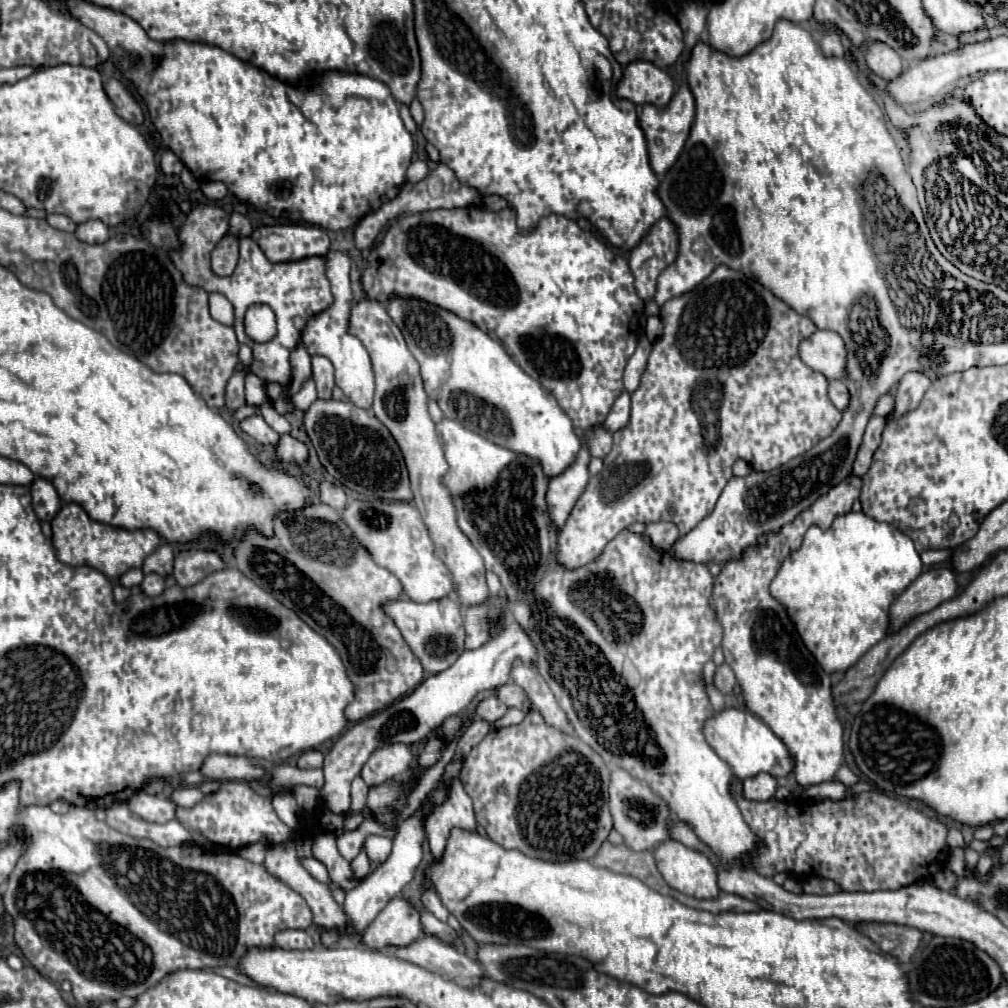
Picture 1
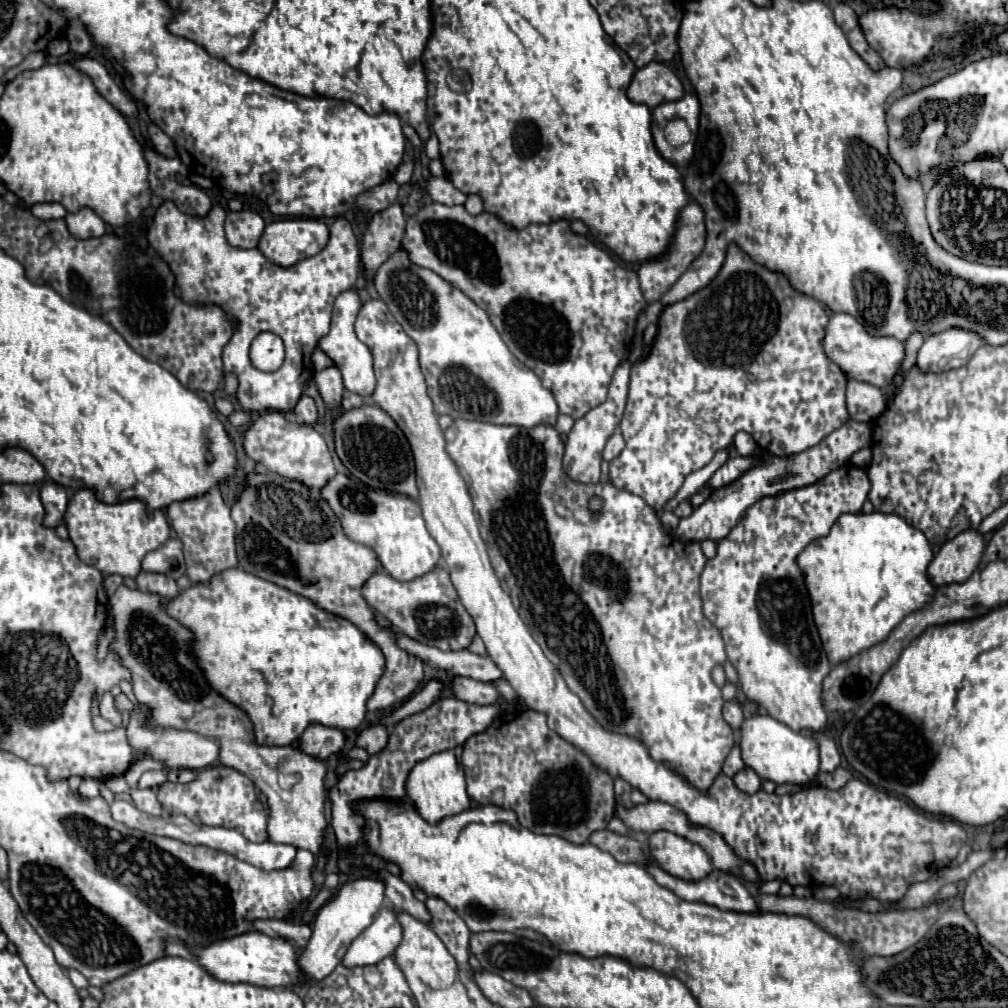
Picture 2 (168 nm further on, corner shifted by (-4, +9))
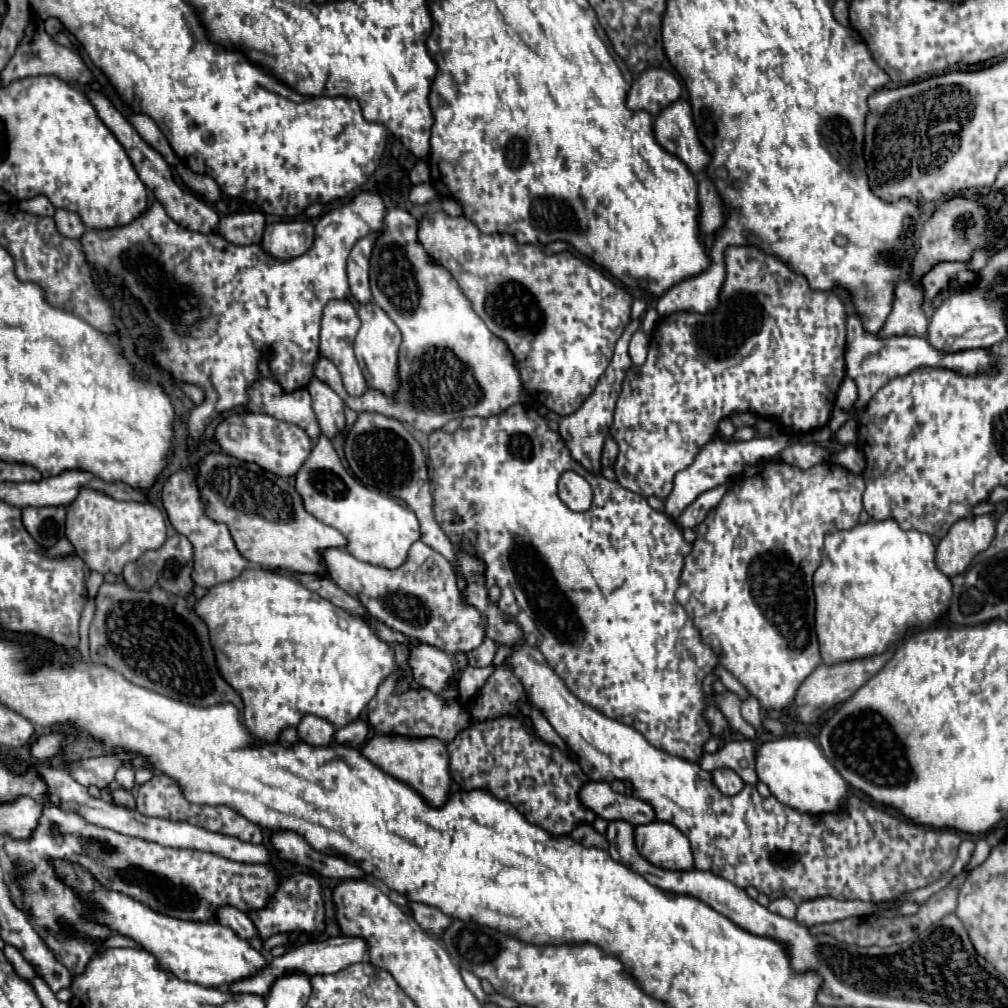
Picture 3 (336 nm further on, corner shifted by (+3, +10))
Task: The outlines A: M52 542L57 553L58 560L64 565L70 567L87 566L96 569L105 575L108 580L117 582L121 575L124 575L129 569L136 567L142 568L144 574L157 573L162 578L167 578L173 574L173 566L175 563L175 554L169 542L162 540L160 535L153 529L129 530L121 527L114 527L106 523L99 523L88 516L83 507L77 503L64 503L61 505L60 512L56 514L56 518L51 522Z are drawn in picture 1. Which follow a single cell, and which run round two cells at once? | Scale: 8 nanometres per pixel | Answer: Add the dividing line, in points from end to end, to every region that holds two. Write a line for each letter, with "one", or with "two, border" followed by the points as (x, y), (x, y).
A: two, border (163, 542), (143, 561), (141, 567)

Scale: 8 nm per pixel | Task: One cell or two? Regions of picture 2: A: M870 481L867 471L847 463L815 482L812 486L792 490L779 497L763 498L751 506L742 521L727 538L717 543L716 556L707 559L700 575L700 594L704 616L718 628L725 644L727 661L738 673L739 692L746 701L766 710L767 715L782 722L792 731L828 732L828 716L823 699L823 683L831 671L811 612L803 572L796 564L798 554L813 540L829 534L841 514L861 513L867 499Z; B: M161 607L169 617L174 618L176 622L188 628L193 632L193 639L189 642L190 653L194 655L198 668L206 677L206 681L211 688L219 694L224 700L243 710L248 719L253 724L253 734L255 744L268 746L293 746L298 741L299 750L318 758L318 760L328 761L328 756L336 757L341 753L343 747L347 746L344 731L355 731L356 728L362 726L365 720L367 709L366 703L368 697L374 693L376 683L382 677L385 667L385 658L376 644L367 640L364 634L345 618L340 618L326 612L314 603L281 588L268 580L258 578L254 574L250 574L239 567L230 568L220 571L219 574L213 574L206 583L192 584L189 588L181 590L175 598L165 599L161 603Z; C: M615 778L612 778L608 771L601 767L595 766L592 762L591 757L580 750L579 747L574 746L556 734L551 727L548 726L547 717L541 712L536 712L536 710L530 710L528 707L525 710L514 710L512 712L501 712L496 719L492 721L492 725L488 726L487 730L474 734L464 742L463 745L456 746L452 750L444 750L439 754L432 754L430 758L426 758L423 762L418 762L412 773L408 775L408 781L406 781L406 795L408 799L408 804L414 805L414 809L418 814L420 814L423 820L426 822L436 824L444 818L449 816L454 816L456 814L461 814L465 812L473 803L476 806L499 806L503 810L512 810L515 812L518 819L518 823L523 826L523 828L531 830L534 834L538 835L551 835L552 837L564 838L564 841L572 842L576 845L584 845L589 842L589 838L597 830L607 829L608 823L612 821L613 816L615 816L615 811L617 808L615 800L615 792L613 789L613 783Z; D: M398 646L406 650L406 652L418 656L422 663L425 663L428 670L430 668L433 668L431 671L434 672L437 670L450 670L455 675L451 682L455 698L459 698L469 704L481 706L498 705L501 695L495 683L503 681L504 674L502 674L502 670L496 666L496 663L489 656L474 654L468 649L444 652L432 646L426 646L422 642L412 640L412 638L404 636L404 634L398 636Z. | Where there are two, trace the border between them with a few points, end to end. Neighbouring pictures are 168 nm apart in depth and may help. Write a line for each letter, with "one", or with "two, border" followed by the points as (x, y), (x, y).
A: one
B: two, border (343, 732), (337, 727), (312, 723), (298, 737), (298, 740)
C: two, border (463, 745), (459, 755), (460, 764), (465, 777), (466, 793), (472, 803)
D: two, border (455, 675), (458, 674), (494, 684)

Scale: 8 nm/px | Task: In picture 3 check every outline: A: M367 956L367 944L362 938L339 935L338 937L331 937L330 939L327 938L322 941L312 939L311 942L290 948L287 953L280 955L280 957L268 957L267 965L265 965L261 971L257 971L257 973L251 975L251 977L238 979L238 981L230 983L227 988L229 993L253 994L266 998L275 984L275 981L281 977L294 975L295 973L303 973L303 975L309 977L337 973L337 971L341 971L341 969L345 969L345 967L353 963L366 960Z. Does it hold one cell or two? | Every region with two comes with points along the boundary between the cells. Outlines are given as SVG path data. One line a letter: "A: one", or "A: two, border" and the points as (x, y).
A: one

